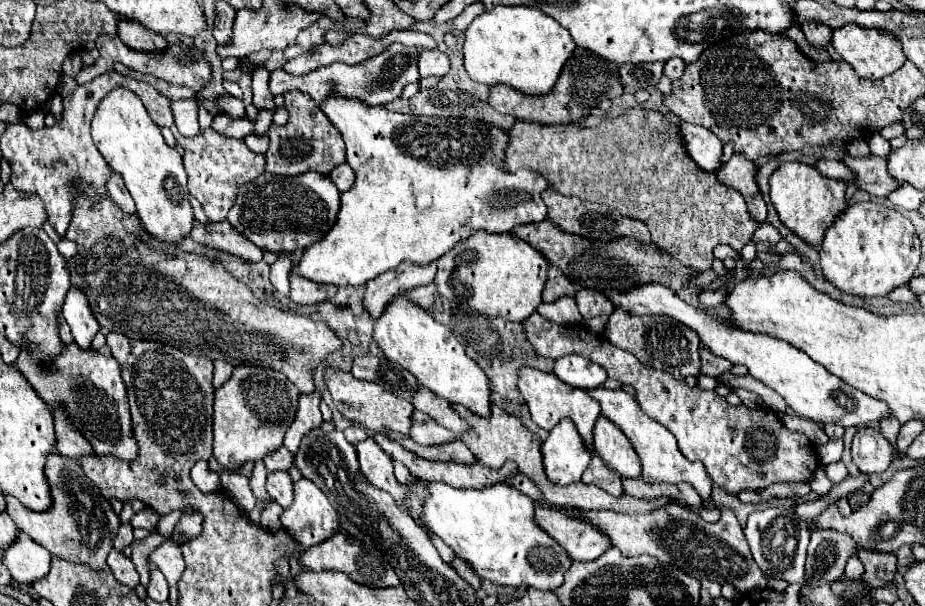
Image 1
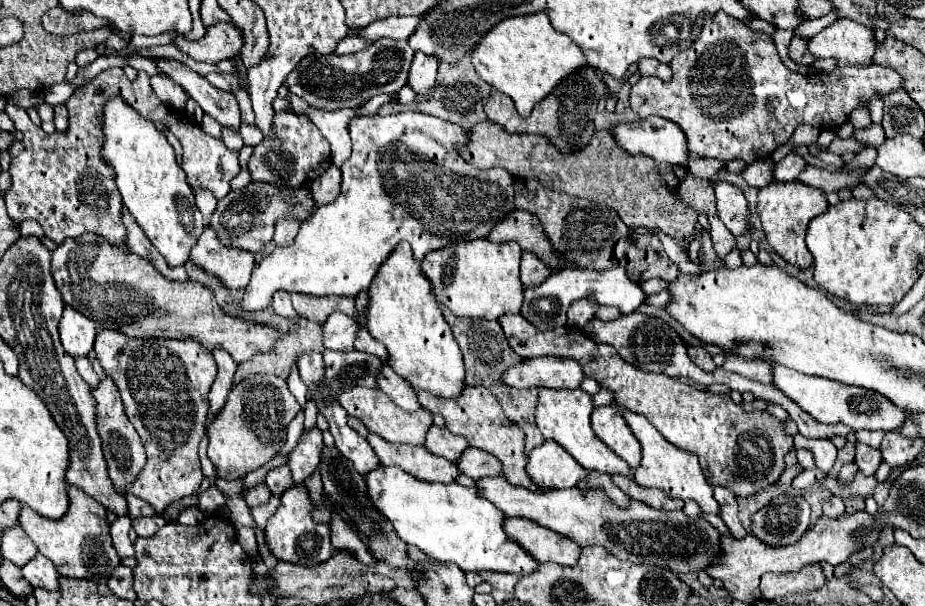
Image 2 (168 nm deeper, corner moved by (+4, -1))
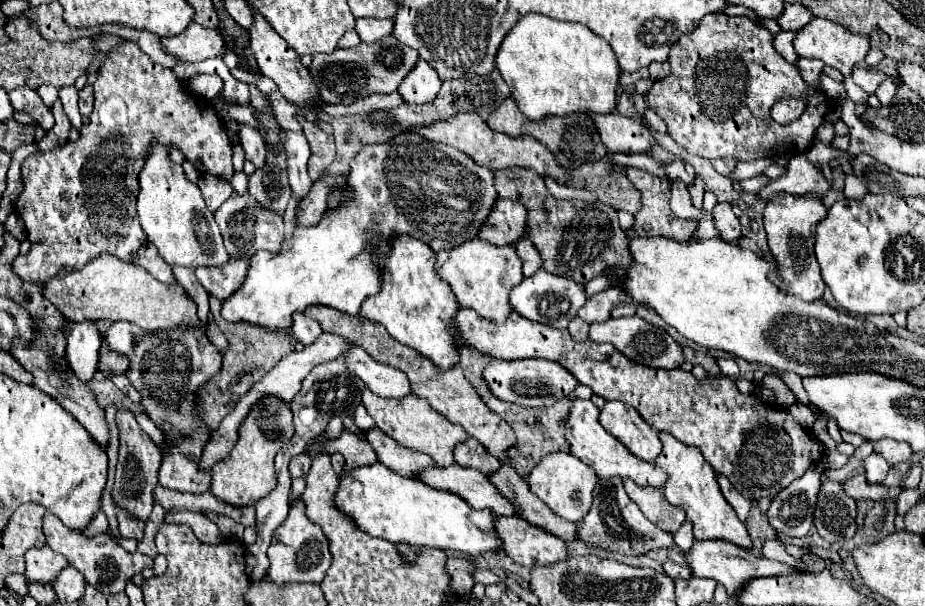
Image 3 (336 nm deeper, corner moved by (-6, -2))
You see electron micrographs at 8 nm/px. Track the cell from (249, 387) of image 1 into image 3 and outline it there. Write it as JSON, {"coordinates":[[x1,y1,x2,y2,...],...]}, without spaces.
{"coordinates":[[262,398,248,418,242,422,238,432,238,442,232,450,232,454,214,466,212,470,212,486,210,492,224,504,230,506,252,506,260,498,268,496,276,484,278,476,274,472,274,456,278,450,290,442,294,434,292,426,292,412,286,402,280,402,278,398]]}

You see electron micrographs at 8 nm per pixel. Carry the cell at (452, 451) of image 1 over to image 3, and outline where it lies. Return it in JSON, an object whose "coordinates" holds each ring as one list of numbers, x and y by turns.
{"coordinates":[[502,464,500,470,490,476,490,482,498,488,498,492,506,500,512,502,512,506,520,518,562,538,564,542,574,542,578,538,578,526,552,514,552,510,548,510,548,506,544,506,544,502,540,502,540,498,536,498,530,492,528,484,522,478,518,478,514,468]]}

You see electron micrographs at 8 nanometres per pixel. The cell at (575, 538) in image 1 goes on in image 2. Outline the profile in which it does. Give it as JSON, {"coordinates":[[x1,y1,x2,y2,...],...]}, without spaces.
{"coordinates":[[524,517,506,519,504,531,540,563,554,561,560,565,576,565,582,551,568,537,562,537,534,521,526,521]]}

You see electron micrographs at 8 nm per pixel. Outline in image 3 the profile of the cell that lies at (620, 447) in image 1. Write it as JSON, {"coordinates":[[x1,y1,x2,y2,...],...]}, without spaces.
{"coordinates":[[606,402,600,410,600,424,642,460,652,462,662,450,658,432,650,428,642,416,624,402]]}

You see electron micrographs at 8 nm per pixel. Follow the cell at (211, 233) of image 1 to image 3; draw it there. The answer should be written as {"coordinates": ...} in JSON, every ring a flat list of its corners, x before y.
{"coordinates":[[232,258,224,266,218,268,196,268,194,274,198,282,206,288,206,292,218,300,226,300,230,294,234,294,244,278,246,278,248,262]]}

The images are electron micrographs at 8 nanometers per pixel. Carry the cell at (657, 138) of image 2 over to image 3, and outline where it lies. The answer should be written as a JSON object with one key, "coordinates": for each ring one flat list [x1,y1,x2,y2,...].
{"coordinates":[[616,110,610,114,590,114,590,116,608,152,646,154,648,148,654,144,650,130,642,122,626,118]]}

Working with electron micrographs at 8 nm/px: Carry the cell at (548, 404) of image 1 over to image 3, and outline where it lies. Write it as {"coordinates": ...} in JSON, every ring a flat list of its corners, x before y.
{"coordinates":[[572,400,572,410,570,410,570,418,566,424,566,438,570,442,570,452,580,458,586,466,590,466,598,478,612,478,612,476,620,476,620,478,632,478,638,486,652,486,652,488,662,488,666,482,666,474,654,466,654,462,646,462,636,458,626,446,622,446,622,442,618,442,612,434,608,434,600,422,598,422,598,408,590,402,590,400]]}

